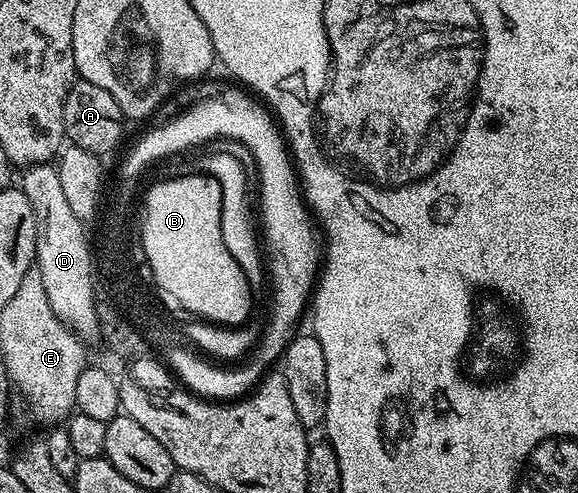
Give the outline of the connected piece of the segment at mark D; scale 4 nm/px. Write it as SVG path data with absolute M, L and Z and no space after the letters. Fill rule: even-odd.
M53 163L32 164L23 172L26 173L22 176L20 189L32 204L35 214L36 267L40 280L44 282L44 290L48 293L48 306L52 306L56 318L66 321L71 330L76 332L82 310L92 310L92 307L88 308L86 300L96 298L92 240L84 221L72 214L66 195L63 195L60 174Z

